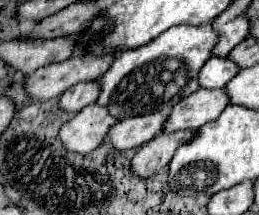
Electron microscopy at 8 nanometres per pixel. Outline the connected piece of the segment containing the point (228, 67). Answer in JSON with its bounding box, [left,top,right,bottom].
[199,56,239,88]

